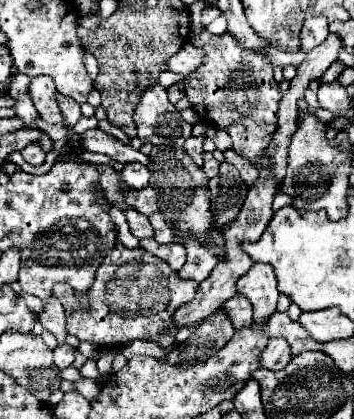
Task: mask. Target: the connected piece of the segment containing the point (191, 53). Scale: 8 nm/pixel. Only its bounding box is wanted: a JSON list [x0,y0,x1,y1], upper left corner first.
[166,44,202,74]

